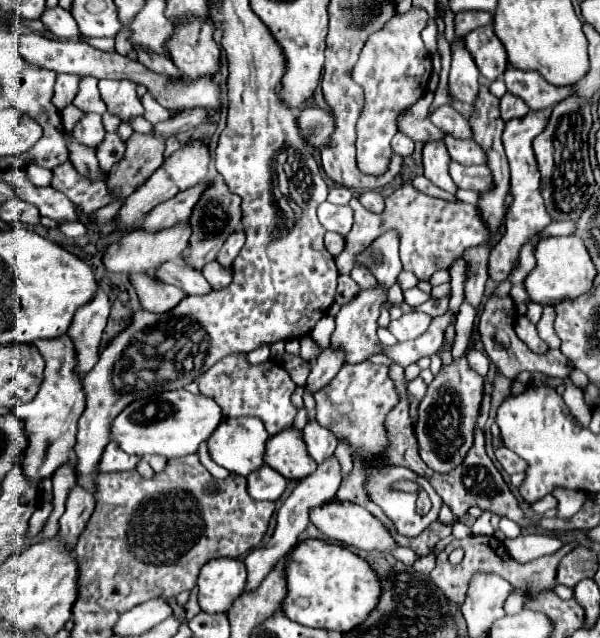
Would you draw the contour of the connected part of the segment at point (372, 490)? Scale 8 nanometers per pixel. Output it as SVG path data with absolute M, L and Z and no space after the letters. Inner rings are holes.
M377 466L375 470L367 472L363 470L363 474L367 476L363 488L367 492L367 496L371 498L371 502L375 502L395 524L431 524L437 520L437 514L439 514L439 508L443 504L443 500L437 496L437 492L431 488L431 484L417 476L415 472L407 470L407 468L401 468L401 466L387 466L387 468L381 468ZM395 480L413 480L417 484L421 484L421 488L429 494L431 498L431 510L425 514L425 516L419 516L415 514L415 498L409 496L409 494L403 494L403 492L391 492L389 490L389 484L395 482Z

